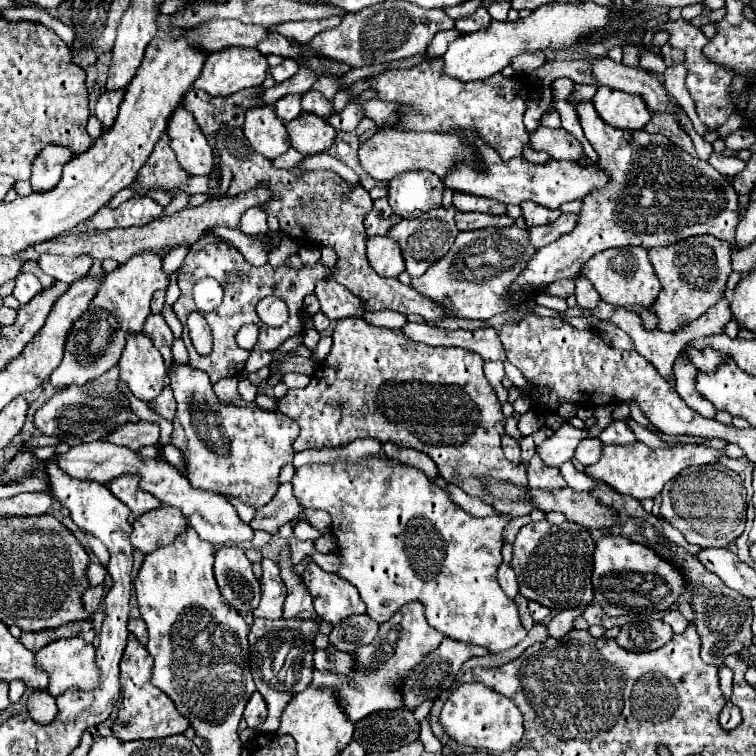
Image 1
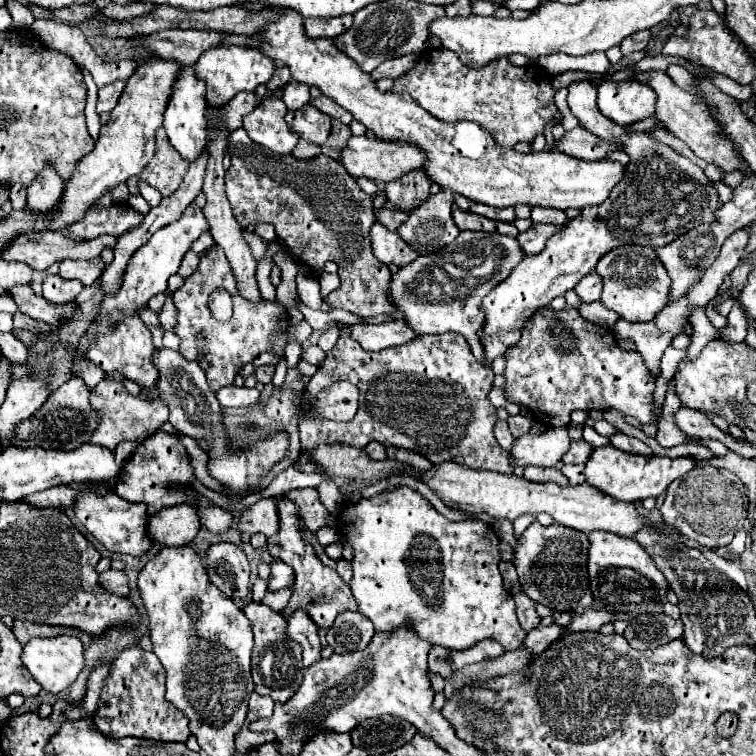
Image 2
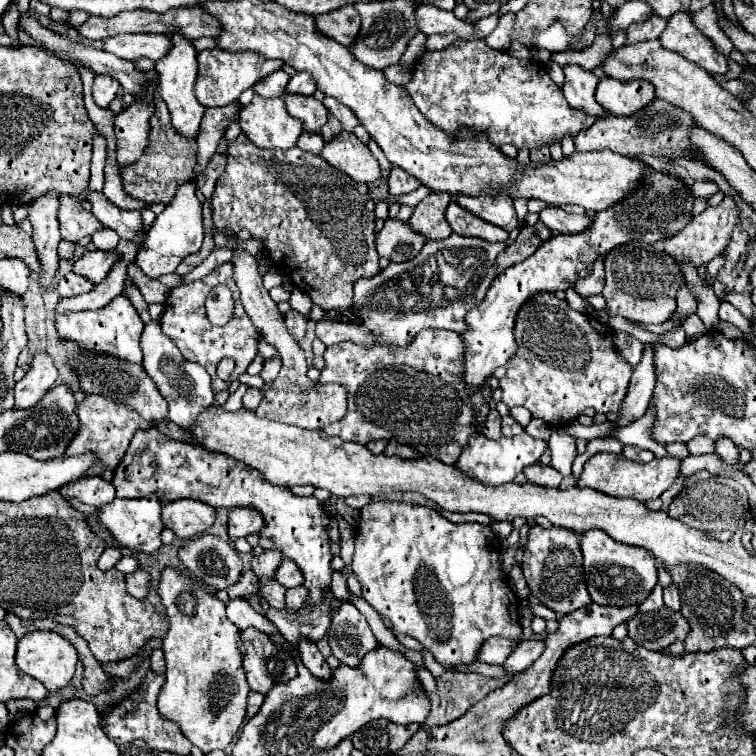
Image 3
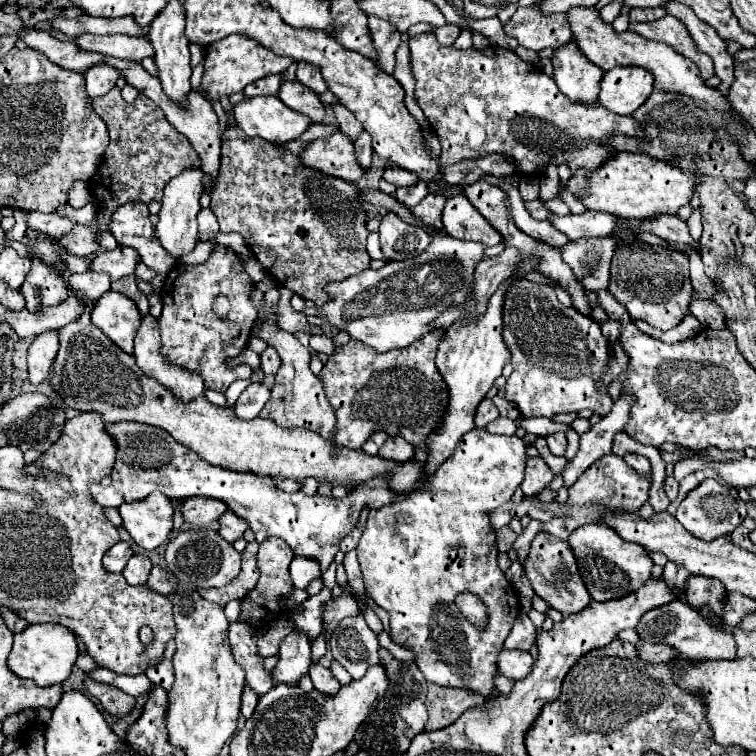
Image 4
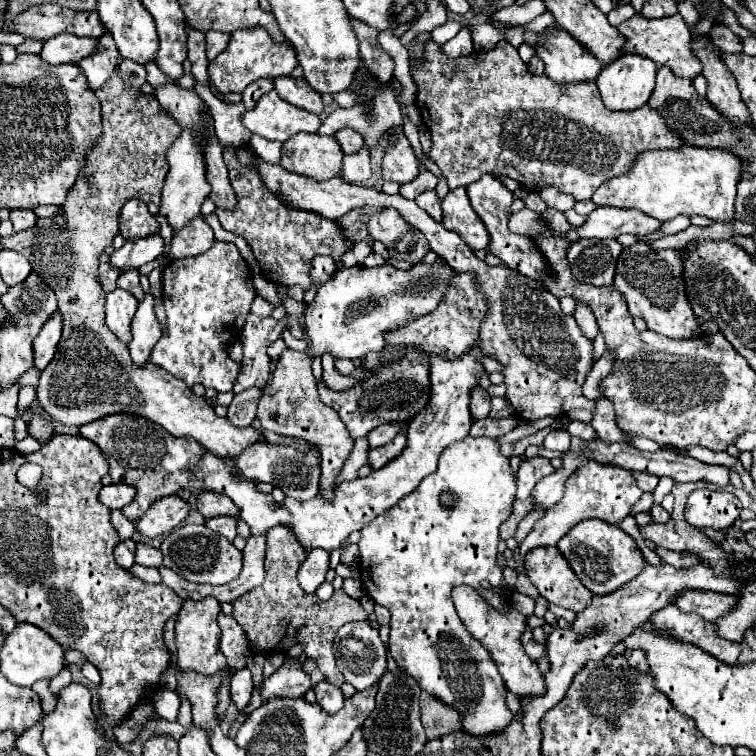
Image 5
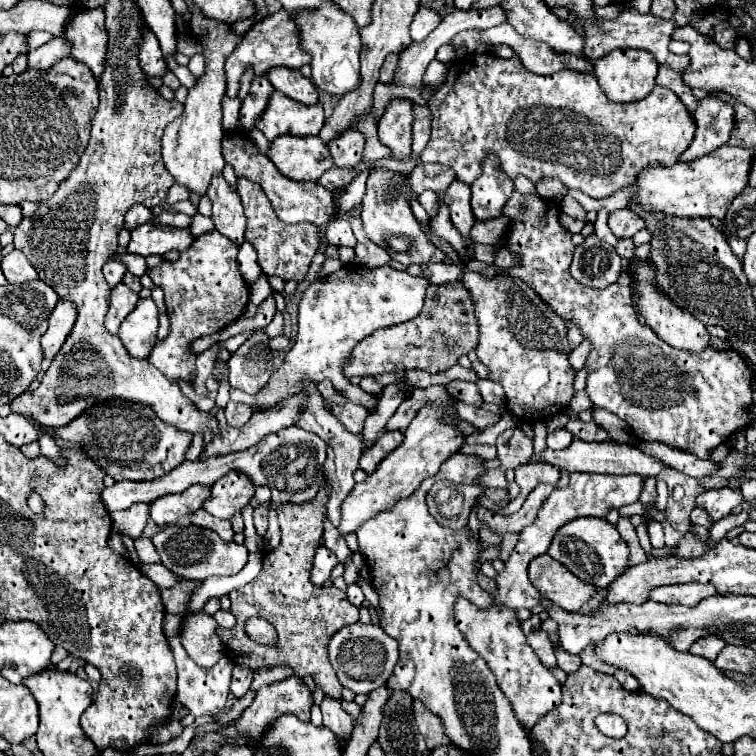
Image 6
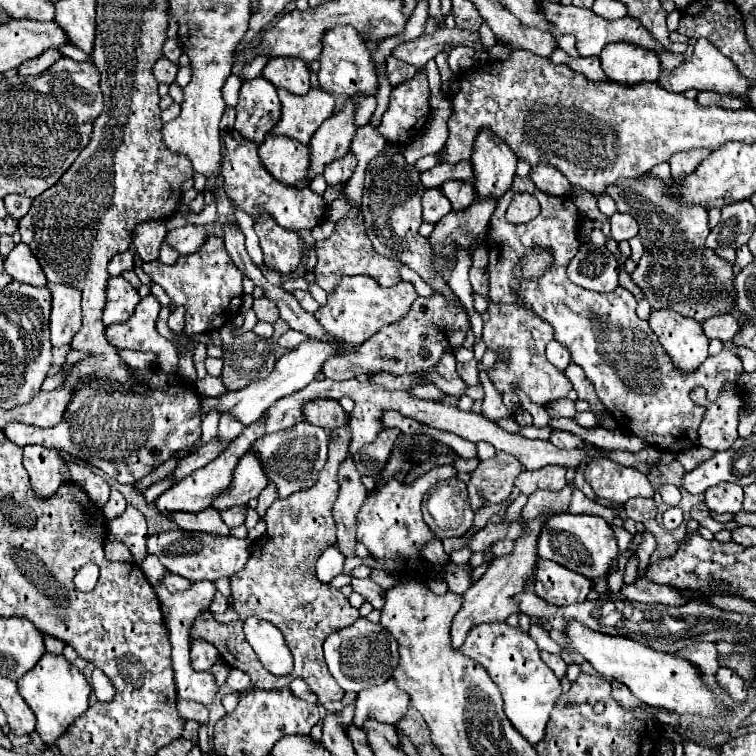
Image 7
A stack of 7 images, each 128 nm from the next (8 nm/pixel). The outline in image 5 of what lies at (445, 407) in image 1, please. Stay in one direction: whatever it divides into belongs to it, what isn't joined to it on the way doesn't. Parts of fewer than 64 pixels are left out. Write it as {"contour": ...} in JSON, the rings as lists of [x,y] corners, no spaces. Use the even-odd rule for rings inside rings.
{"contour":[[[408,348],[408,352],[402,352],[402,358],[394,360],[392,364],[380,364],[380,352],[366,356],[362,360],[362,368],[368,370],[370,376],[364,380],[358,380],[358,384],[348,390],[336,392],[336,390],[330,390],[324,384],[324,380],[318,382],[320,400],[340,414],[352,440],[364,438],[370,430],[382,424],[390,424],[390,422],[408,424],[420,412],[420,408],[428,404],[428,398],[430,398],[428,356],[420,356],[416,348],[414,350]]]}

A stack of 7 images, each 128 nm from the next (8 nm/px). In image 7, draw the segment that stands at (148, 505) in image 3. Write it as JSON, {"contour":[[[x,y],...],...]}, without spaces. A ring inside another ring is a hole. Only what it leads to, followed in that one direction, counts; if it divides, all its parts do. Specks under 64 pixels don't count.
{"contour":[[[254,422],[254,424],[246,426],[246,428],[242,430],[242,434],[240,434],[236,440],[232,440],[232,444],[230,444],[216,460],[212,460],[212,462],[206,464],[204,468],[192,472],[192,476],[188,476],[188,480],[184,478],[184,480],[180,480],[174,488],[170,488],[168,492],[164,492],[164,494],[156,500],[156,510],[162,512],[162,514],[172,514],[172,512],[200,512],[200,510],[208,508],[208,506],[212,504],[212,500],[230,484],[230,476],[232,476],[232,470],[234,470],[234,466],[238,464],[238,460],[250,450],[252,442],[258,440],[258,438],[262,438],[262,436],[264,436],[264,426],[262,426],[262,422],[258,422],[258,424]]]}

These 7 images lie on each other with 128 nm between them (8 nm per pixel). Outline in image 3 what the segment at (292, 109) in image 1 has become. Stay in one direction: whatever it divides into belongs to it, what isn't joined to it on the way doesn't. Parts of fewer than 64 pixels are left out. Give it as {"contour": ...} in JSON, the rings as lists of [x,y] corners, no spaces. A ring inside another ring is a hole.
{"contour":[[[300,72],[296,76],[290,78],[288,82],[288,88],[286,88],[288,94],[302,94],[302,96],[312,96],[316,92],[316,82],[310,74],[306,72]]]}

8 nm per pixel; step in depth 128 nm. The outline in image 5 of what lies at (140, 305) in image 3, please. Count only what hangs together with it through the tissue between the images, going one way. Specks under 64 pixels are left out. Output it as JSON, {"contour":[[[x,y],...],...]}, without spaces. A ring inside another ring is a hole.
{"contour":[[[130,270],[130,272],[122,272],[118,282],[116,282],[122,290],[128,290],[138,302],[144,300],[144,290],[140,286],[140,280],[138,280],[138,272],[136,270]]]}

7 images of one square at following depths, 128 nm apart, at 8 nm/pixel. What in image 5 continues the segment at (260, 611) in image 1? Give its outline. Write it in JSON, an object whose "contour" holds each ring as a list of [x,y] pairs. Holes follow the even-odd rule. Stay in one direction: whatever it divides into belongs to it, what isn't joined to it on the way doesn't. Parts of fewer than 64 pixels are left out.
{"contour":[[[320,548],[306,554],[304,564],[298,568],[298,584],[304,592],[314,592],[324,582],[324,574],[328,572],[328,558],[328,552]]]}

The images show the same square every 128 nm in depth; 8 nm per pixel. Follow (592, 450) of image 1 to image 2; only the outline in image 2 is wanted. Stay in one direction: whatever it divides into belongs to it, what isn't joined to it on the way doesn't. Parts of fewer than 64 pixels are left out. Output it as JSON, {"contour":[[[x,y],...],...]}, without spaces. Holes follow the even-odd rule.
{"contour":[[[578,440],[578,442],[572,442],[572,446],[566,452],[566,456],[562,458],[562,462],[564,464],[586,464],[590,454],[592,454],[592,446],[586,440]]]}

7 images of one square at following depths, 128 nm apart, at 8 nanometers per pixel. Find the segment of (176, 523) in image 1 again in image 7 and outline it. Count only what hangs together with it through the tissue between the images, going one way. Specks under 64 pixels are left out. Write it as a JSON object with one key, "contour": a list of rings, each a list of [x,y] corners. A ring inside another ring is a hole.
{"contour":[[[248,452],[240,458],[240,464],[236,464],[230,486],[224,490],[224,494],[220,494],[212,502],[212,508],[216,508],[218,512],[224,512],[232,506],[248,504],[250,500],[258,498],[258,494],[266,488],[266,484],[268,484],[268,478],[262,472],[258,456]]]}

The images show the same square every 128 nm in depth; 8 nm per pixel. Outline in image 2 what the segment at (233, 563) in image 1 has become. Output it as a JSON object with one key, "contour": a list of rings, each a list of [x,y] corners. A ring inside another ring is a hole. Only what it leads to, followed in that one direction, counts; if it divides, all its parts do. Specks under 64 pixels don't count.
{"contour":[[[212,544],[206,556],[206,568],[212,584],[228,598],[242,602],[250,596],[250,566],[238,544]],[[293,586],[284,588],[276,592],[267,591],[261,603],[269,606],[272,610],[282,611],[287,605],[293,591]]]}

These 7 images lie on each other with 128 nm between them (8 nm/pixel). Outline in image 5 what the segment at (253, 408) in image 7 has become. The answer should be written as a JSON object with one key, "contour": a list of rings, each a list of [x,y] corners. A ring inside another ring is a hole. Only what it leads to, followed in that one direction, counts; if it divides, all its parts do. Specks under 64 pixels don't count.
{"contour":[[[440,258],[434,264],[418,262],[410,270],[398,270],[390,264],[378,268],[352,266],[332,274],[332,278],[318,286],[316,298],[308,304],[304,326],[312,342],[312,356],[332,354],[336,358],[364,358],[368,352],[384,348],[384,332],[402,328],[404,324],[436,310],[448,284],[452,282],[452,268]]]}

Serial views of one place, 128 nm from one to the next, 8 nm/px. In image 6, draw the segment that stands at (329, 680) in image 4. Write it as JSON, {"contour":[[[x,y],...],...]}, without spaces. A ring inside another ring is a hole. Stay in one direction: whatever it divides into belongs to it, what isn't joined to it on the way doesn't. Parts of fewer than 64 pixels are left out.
{"contour":[[[324,696],[320,708],[322,708],[322,716],[324,716],[324,726],[330,728],[336,736],[350,738],[348,732],[352,732],[355,723],[342,709],[340,700],[332,700],[332,696]]]}

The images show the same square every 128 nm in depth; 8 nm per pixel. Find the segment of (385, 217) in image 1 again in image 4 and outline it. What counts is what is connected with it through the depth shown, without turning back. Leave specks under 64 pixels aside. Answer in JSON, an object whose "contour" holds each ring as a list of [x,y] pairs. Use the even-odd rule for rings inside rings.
{"contour":[[[418,182],[416,186],[410,186],[410,188],[396,188],[396,200],[400,200],[400,204],[408,206],[408,210],[412,210],[424,196],[428,194],[428,186],[426,182]]]}

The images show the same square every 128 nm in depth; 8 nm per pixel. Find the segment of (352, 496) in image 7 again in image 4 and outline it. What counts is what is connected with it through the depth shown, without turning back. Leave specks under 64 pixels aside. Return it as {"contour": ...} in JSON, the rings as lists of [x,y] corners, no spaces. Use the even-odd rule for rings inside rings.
{"contour":[[[254,288],[250,300],[252,300],[254,308],[258,310],[258,320],[260,320],[260,332],[256,332],[256,336],[260,340],[264,340],[268,346],[276,348],[276,352],[280,354],[280,360],[282,360],[282,366],[276,372],[276,384],[272,388],[272,396],[266,402],[266,406],[262,408],[260,416],[262,418],[270,418],[280,426],[300,426],[300,428],[316,430],[318,434],[322,434],[324,438],[330,440],[334,424],[336,424],[336,416],[332,412],[332,406],[328,404],[326,394],[324,394],[322,380],[310,372],[310,349],[302,346],[300,340],[294,334],[280,332],[276,328],[276,324],[272,324],[272,320],[276,320],[276,316],[278,316],[278,310],[280,310],[278,306],[274,306],[274,310],[270,314],[260,314],[260,308],[264,304],[264,292]]]}

